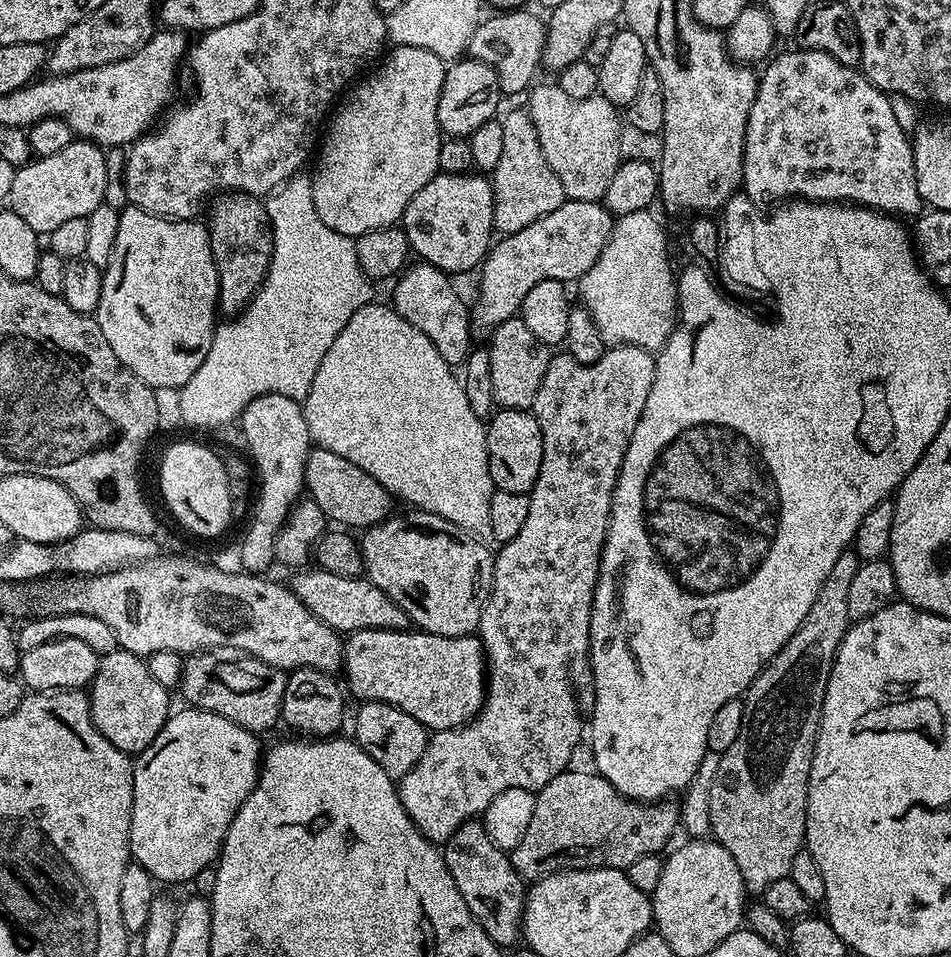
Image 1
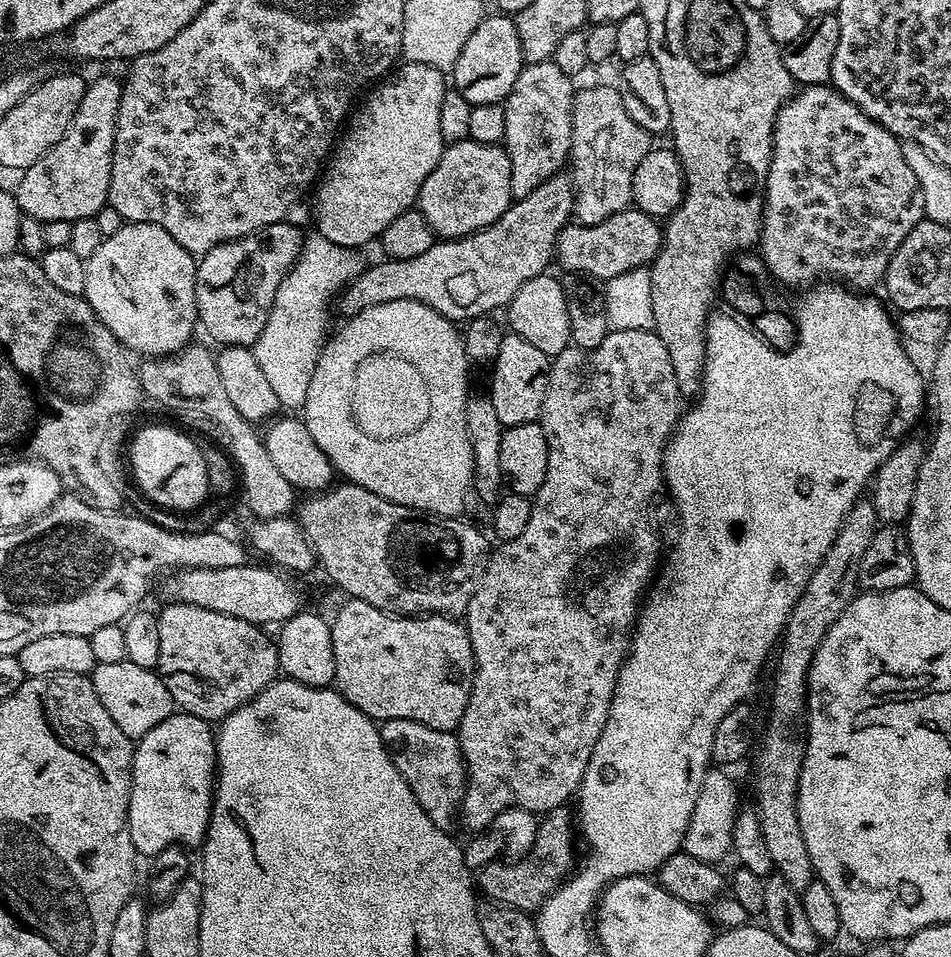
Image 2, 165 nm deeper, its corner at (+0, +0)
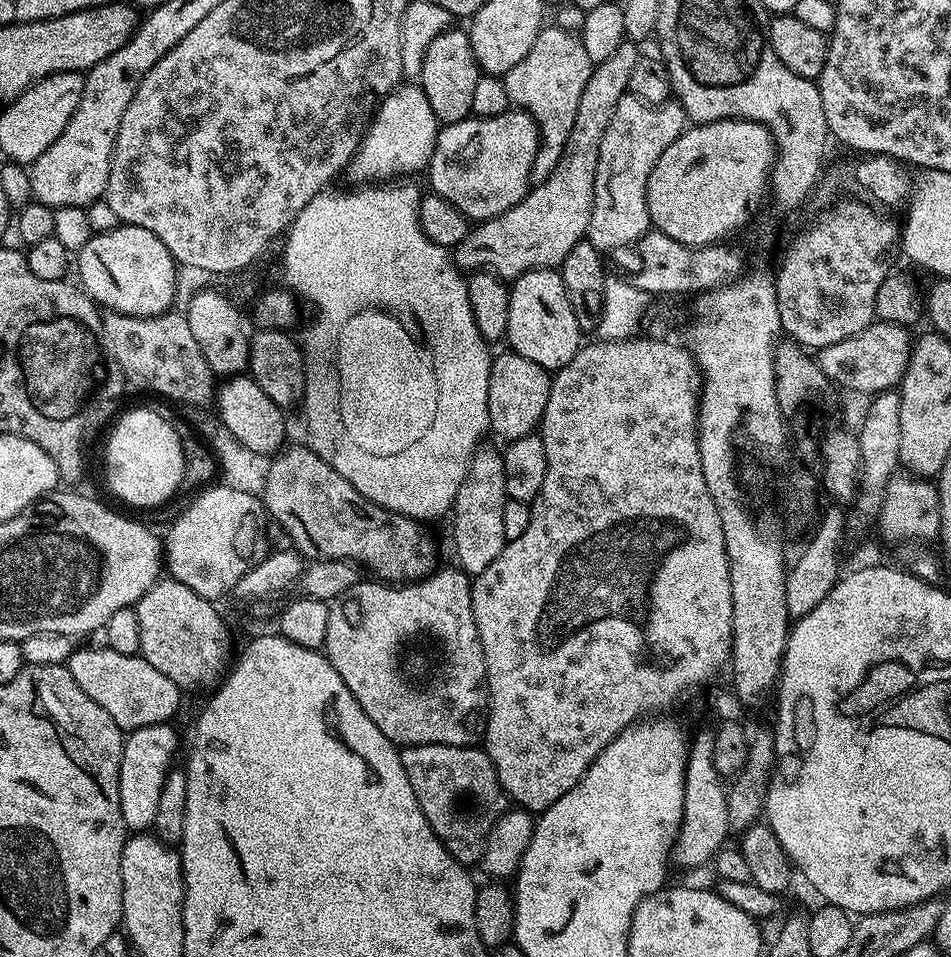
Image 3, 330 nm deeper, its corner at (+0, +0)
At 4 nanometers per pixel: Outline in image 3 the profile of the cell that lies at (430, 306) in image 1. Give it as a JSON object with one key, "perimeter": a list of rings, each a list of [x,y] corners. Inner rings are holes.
{"perimeter":[[[481,446],[470,460],[468,473],[456,495],[456,503],[452,505],[452,540],[456,543],[456,560],[469,577],[476,577],[502,554],[506,543],[502,534],[502,510],[506,510],[506,470],[504,469],[504,453],[498,447]]]}

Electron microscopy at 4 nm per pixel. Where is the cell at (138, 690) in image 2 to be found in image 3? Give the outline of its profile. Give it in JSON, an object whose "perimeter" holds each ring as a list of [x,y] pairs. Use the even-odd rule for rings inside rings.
{"perimeter":[[[101,646],[101,648],[77,647],[66,667],[70,670],[74,682],[78,682],[78,686],[82,686],[82,690],[86,694],[90,694],[90,698],[94,698],[94,702],[98,702],[98,706],[102,706],[102,710],[106,710],[106,714],[110,714],[110,718],[114,718],[116,725],[125,733],[138,730],[142,726],[169,723],[173,719],[171,716],[180,708],[182,689],[174,682],[170,682],[170,678],[166,678],[166,674],[154,670],[154,666],[150,666],[150,662],[146,662],[139,654],[135,656],[118,654],[118,650],[107,646]]]}

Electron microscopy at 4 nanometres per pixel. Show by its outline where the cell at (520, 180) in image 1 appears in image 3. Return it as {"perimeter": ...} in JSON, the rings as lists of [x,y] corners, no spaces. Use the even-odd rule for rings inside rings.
{"perimeter":[[[545,26],[540,29],[534,46],[530,46],[530,54],[502,77],[509,105],[531,114],[540,127],[538,154],[534,154],[534,166],[530,166],[530,185],[546,182],[546,178],[554,174],[554,166],[558,166],[566,150],[566,138],[570,138],[570,130],[574,130],[574,114],[578,114],[578,102],[582,102],[582,90],[586,90],[586,82],[590,82],[593,67],[590,54],[586,54],[586,46],[582,46],[577,33]]]}

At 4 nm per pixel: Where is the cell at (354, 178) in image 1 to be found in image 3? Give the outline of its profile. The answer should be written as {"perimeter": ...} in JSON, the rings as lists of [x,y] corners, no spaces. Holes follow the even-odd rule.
{"perimeter":[[[401,82],[377,103],[372,113],[372,123],[368,125],[358,150],[353,154],[352,161],[348,163],[346,176],[349,176],[356,186],[368,186],[373,182],[392,182],[397,178],[408,178],[411,172],[423,173],[432,161],[432,151],[436,145],[438,121],[434,110],[430,110],[430,98],[420,89],[419,83]]]}

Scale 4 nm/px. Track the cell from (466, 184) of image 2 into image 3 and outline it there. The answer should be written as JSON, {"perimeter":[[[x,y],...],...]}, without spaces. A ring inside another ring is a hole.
{"perimeter":[[[509,110],[497,116],[472,116],[462,122],[443,125],[436,133],[436,145],[432,161],[426,169],[426,177],[432,183],[431,191],[446,198],[469,221],[489,220],[522,202],[530,187],[530,166],[534,166],[534,154],[538,154],[540,127],[528,112]]]}

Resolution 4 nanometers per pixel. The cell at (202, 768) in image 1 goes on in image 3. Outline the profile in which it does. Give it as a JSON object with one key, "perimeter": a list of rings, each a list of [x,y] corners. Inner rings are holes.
{"perimeter":[[[171,723],[142,726],[138,730],[127,733],[124,741],[122,762],[120,763],[120,809],[125,829],[131,830],[133,833],[152,828],[154,814],[158,810],[158,794],[162,790],[168,773],[173,771],[172,759],[176,756],[176,732],[172,727]]]}

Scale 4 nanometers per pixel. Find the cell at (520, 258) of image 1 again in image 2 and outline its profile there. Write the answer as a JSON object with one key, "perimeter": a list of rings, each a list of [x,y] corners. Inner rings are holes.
{"perimeter":[[[629,206],[618,214],[610,214],[610,218],[597,224],[569,222],[560,231],[554,260],[568,274],[579,274],[596,282],[607,282],[618,278],[618,274],[651,265],[661,243],[661,225],[641,208]]]}

